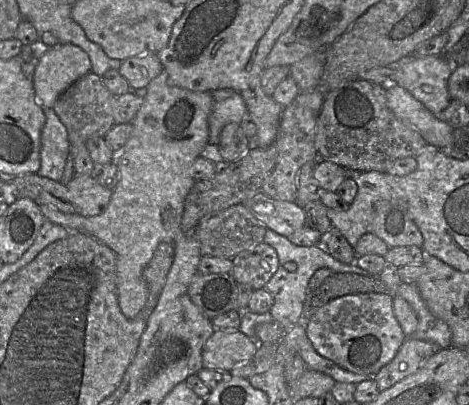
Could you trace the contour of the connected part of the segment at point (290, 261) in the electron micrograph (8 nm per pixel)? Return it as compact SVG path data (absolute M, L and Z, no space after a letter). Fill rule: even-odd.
M268 228L264 236L264 243L275 249L279 260L277 271L264 287L264 289L269 291L274 298L274 304L269 313L273 320L282 324L285 329L301 324L301 314L306 289L316 270L328 268L335 272L352 272L362 275L370 274L368 271L359 267L355 262L347 264L338 261L318 244L311 246L295 245L289 241L288 237L284 237Z

